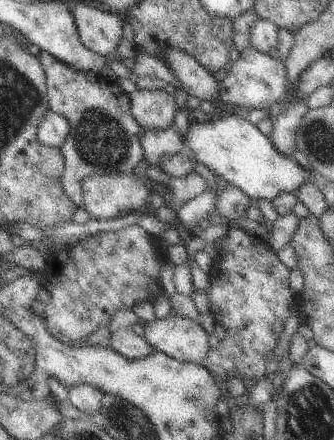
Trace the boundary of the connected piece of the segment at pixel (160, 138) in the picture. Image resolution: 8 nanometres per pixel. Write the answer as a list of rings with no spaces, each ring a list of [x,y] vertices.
[[[174,127],[166,130],[145,129],[141,137],[141,145],[148,165],[161,169],[159,167],[161,158],[165,158],[165,155],[179,153],[183,147],[183,138]]]

